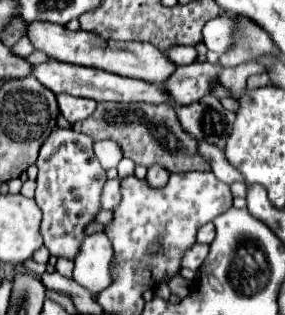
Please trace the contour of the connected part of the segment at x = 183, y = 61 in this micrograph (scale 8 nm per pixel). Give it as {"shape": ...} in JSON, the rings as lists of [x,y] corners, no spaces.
{"shape":[[[172,47],[166,57],[170,57],[170,61],[176,61],[176,65],[190,65],[196,61],[196,49],[194,47]]]}

